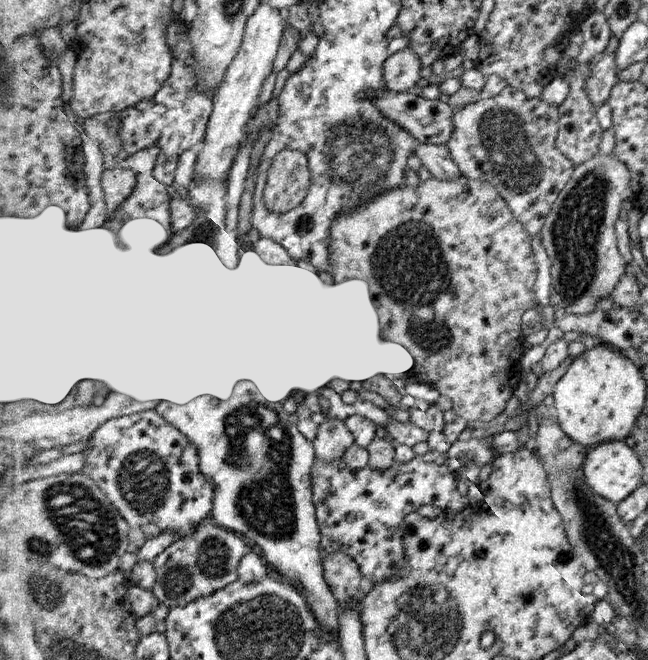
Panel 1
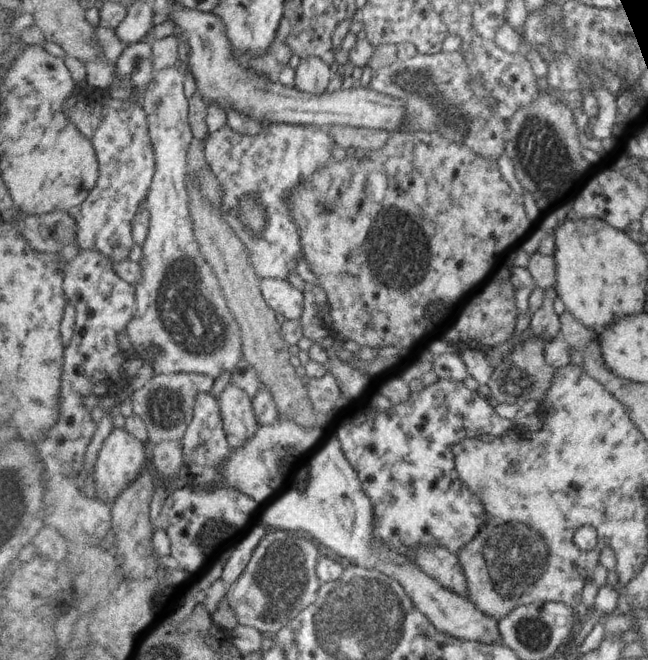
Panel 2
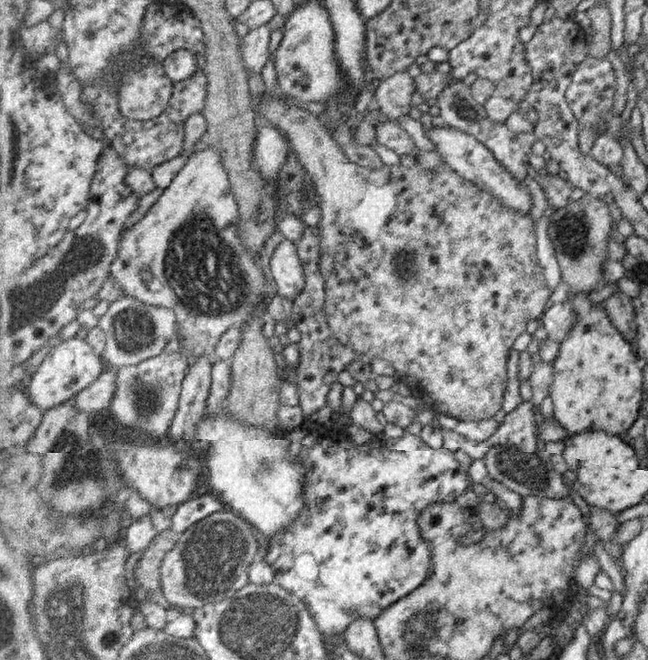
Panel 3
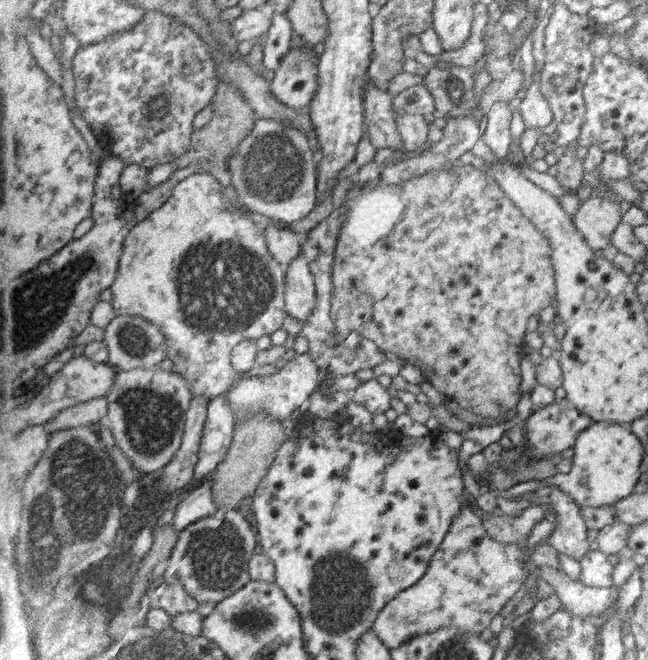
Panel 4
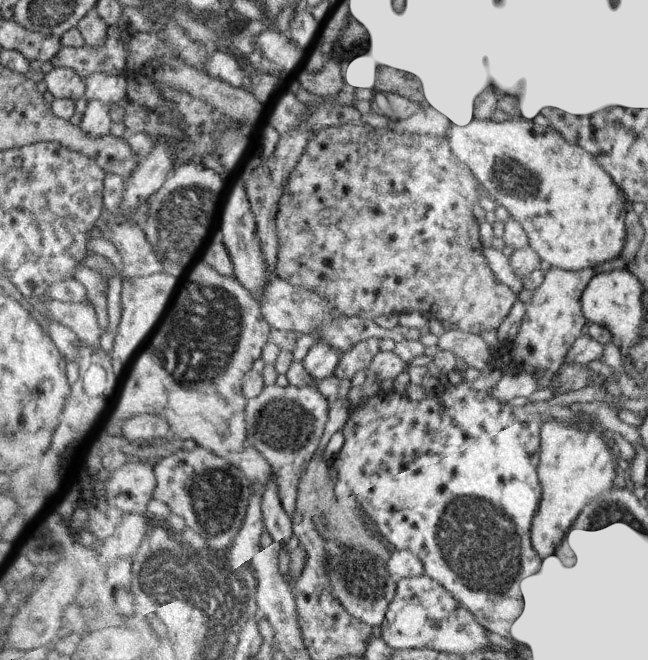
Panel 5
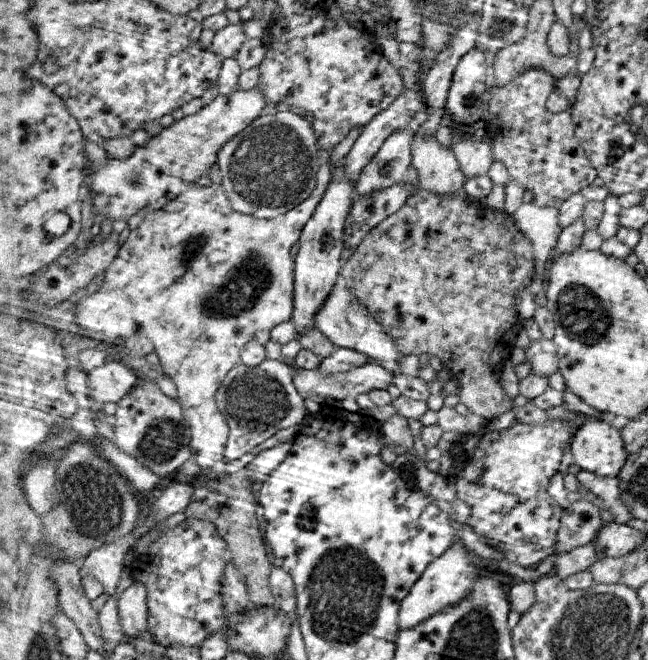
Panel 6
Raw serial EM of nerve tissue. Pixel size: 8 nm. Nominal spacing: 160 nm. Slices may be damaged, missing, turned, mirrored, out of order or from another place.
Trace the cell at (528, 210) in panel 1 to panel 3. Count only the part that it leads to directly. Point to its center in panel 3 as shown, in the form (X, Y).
(459, 109)

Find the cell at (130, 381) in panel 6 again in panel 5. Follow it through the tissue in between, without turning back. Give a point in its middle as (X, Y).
(132, 487)

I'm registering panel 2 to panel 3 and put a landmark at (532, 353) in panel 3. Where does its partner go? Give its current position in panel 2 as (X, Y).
(520, 257)

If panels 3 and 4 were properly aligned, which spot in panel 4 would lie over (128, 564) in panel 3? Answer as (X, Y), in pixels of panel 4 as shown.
(116, 570)

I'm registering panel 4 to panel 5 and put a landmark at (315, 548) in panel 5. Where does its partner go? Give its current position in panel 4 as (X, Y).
(194, 525)

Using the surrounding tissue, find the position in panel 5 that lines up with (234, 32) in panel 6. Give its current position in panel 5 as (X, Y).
(91, 130)

